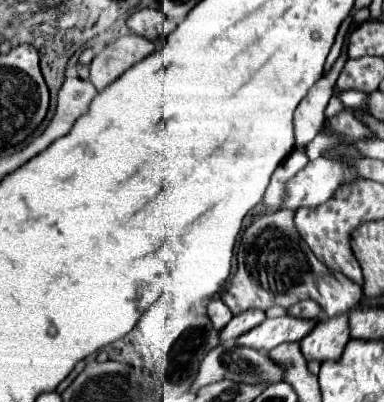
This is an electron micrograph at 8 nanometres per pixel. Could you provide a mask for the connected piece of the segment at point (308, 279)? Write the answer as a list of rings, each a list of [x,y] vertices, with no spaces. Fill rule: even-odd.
[[[278,210],[272,214],[264,214],[254,220],[242,234],[238,246],[238,270],[230,280],[230,286],[222,292],[222,302],[232,310],[232,314],[240,314],[250,308],[268,310],[270,306],[290,308],[300,300],[314,300],[320,304],[326,316],[346,314],[362,300],[362,288],[352,282],[348,276],[328,270],[308,248],[308,244],[300,238],[294,224],[296,210]]]

